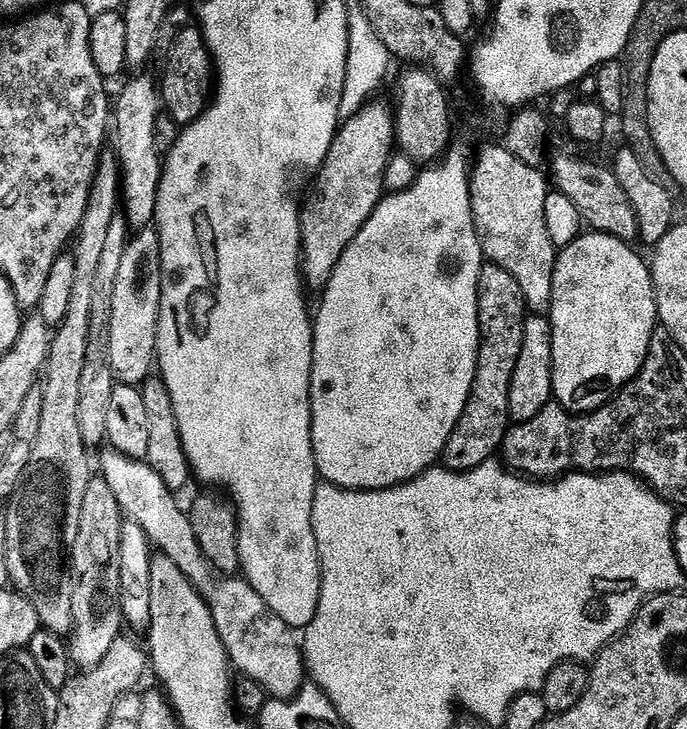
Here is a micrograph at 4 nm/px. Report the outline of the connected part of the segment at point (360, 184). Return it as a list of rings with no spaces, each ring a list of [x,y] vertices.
[[[376,103],[366,104],[360,112],[347,117],[341,123],[320,171],[317,172],[315,181],[307,193],[308,201],[306,199],[303,201],[300,214],[302,271],[305,285],[309,289],[322,290],[328,285],[334,266],[338,266],[338,258],[346,254],[346,246],[350,246],[350,242],[358,238],[358,230],[366,226],[370,214],[374,214],[374,210],[386,195],[384,187],[386,166],[392,161],[394,149],[397,147],[396,117],[389,105],[387,108],[384,104]]]

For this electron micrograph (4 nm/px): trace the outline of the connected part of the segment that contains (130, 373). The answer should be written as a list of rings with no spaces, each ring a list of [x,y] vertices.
[[[152,226],[139,229],[122,254],[122,266],[118,266],[118,282],[114,282],[110,306],[108,361],[113,377],[119,383],[140,386],[153,375],[152,363],[158,360],[156,335],[161,316],[163,273],[159,231]]]

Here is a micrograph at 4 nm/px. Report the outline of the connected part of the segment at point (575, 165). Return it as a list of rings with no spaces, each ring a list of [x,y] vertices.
[[[560,152],[552,160],[550,180],[555,191],[566,194],[566,198],[570,198],[574,206],[578,206],[580,217],[589,229],[605,232],[614,238],[629,242],[639,237],[640,226],[636,211],[611,167],[603,168],[602,165],[595,164],[592,160],[583,160],[572,152]]]

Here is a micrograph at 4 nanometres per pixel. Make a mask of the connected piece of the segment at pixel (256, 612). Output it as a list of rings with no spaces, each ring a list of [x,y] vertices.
[[[113,448],[106,450],[104,457],[100,460],[101,469],[99,468],[99,471],[105,482],[114,490],[114,496],[118,498],[120,509],[129,521],[138,524],[145,530],[148,539],[159,550],[159,553],[170,558],[170,562],[175,562],[178,570],[182,570],[182,574],[186,574],[186,578],[190,578],[192,585],[199,590],[201,598],[208,602],[208,608],[212,611],[212,617],[218,626],[218,634],[228,652],[233,669],[247,679],[258,682],[258,686],[262,686],[271,699],[291,700],[293,696],[297,696],[306,683],[306,665],[301,637],[286,622],[282,622],[282,618],[278,618],[278,614],[274,614],[274,610],[270,610],[270,606],[266,606],[262,594],[258,594],[258,590],[254,590],[254,586],[250,586],[247,580],[236,574],[225,575],[222,578],[217,568],[207,560],[206,554],[203,553],[189,513],[178,508],[176,496],[148,463],[144,460],[135,460]]]

